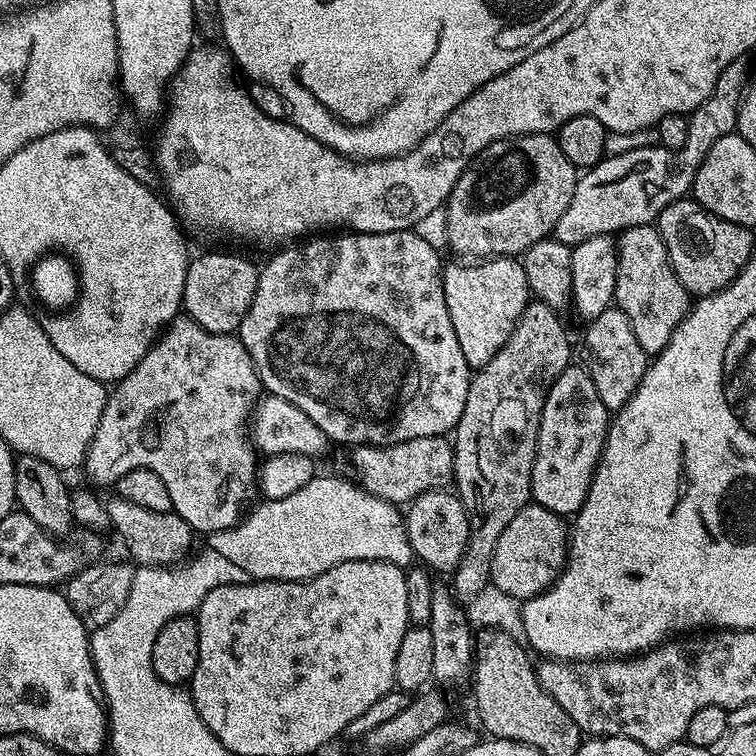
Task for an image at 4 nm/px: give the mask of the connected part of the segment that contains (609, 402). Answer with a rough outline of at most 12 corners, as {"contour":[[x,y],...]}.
{"contour":[[621,308],[587,321],[583,363],[619,410],[649,366]]}

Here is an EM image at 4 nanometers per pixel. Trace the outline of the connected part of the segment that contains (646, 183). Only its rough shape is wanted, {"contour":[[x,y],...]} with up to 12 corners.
{"contour":[[730,62],[688,116],[681,148],[587,169],[554,229],[575,246],[652,224],[685,199],[750,79]]}

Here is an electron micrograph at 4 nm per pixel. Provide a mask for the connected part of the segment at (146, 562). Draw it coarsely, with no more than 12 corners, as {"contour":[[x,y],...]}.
{"contour":[[119,494],[111,531],[137,565],[176,566],[193,551],[175,512],[146,510]]}

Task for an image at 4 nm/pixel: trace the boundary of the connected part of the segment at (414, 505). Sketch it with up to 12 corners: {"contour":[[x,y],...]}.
{"contour":[[455,491],[407,505],[412,555],[433,573],[456,571],[466,510]]}

